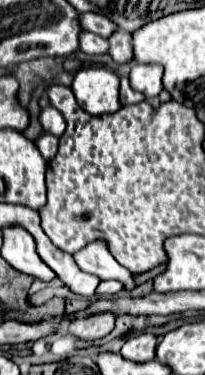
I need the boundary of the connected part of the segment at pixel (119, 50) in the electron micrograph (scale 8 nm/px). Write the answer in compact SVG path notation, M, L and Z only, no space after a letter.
M116 29L116 33L112 33L112 37L108 37L110 49L108 55L116 61L116 63L126 63L132 59L132 45L130 45L130 33Z

